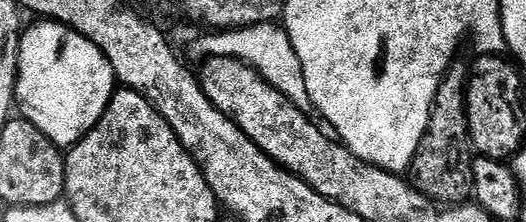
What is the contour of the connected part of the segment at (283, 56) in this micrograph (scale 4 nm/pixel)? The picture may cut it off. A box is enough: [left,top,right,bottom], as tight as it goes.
[194,22,313,113]

